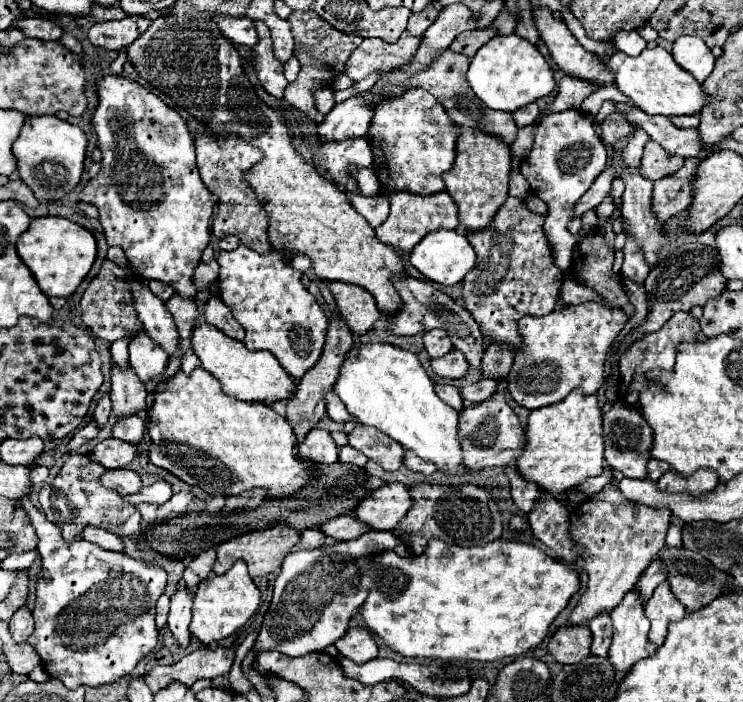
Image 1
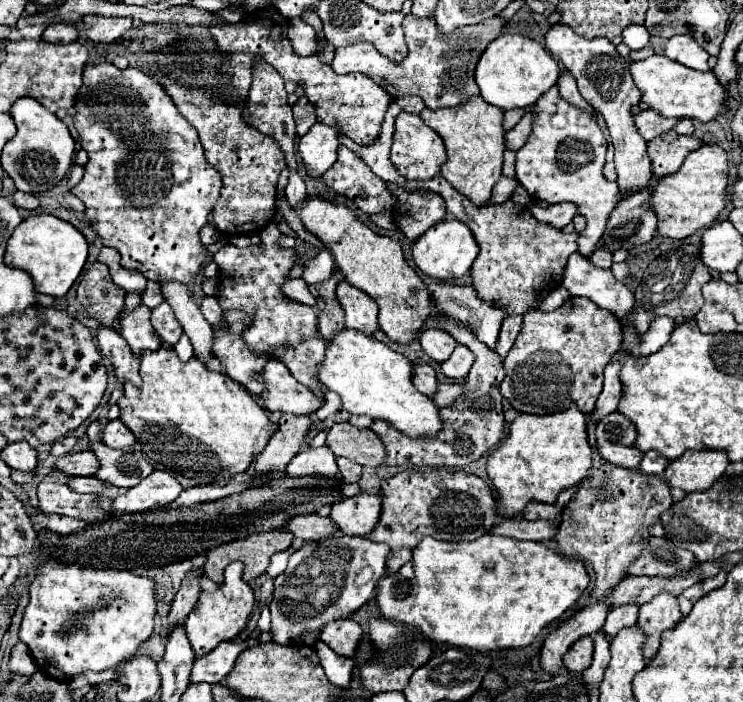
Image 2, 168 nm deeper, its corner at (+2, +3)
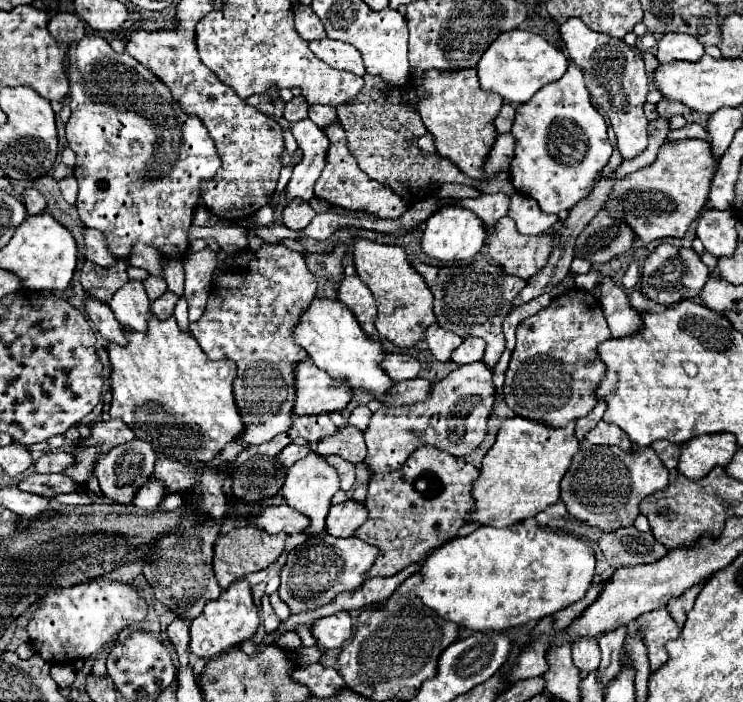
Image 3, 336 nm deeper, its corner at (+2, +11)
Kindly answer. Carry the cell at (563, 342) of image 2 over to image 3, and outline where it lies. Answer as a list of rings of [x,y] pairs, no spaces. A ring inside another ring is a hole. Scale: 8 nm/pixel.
[[[572,287],[552,299],[552,303],[532,317],[526,317],[516,329],[516,347],[506,371],[506,403],[526,419],[558,427],[588,415],[594,405],[594,389],[606,375],[606,365],[598,357],[598,345],[610,339],[600,301],[586,289]]]

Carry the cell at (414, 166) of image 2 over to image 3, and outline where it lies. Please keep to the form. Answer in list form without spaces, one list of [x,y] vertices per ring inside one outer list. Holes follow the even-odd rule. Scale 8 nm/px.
[[[426,131],[424,135],[420,137],[414,137],[414,145],[426,153],[436,153],[436,147],[434,147],[434,137]]]

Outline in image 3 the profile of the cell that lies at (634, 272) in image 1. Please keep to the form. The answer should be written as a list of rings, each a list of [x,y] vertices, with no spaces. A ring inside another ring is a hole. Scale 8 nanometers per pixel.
[[[570,65],[568,71],[558,81],[554,81],[554,85],[546,85],[546,89],[540,89],[530,101],[526,101],[526,105],[516,109],[512,135],[516,137],[516,151],[510,165],[512,183],[516,191],[534,197],[544,213],[570,211],[578,201],[590,195],[598,171],[608,163],[612,155],[612,145],[606,135],[606,121],[590,103],[582,71],[576,65]]]

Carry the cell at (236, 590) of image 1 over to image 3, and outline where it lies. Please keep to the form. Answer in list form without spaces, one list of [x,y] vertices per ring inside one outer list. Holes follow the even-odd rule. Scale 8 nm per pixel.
[[[244,579],[234,581],[228,589],[224,589],[220,593],[218,599],[208,601],[204,611],[200,613],[200,617],[196,617],[190,623],[190,651],[200,657],[220,655],[220,653],[228,651],[230,647],[236,647],[238,643],[250,639],[254,635],[254,631],[258,629],[258,625],[260,625],[258,609],[252,601],[250,583]]]

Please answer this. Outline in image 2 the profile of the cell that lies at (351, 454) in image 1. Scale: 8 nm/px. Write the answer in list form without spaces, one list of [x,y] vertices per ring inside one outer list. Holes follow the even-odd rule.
[[[338,457],[338,467],[340,467],[340,479],[342,483],[356,483],[360,479],[362,467],[356,465],[354,461],[346,461],[344,457]]]

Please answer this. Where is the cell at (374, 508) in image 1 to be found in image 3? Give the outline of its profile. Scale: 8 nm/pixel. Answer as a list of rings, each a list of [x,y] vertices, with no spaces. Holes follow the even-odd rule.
[[[354,499],[332,505],[326,517],[326,531],[334,537],[350,537],[366,521],[366,505]]]

